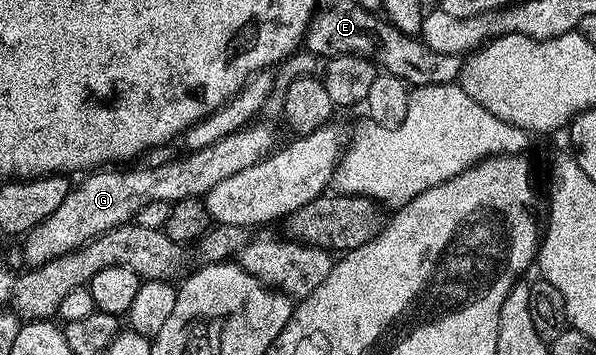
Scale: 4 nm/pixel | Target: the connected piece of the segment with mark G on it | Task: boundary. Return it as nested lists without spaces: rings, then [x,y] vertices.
[[[105,170],[90,171],[86,175],[90,176],[78,188],[76,185],[69,191],[67,198],[63,198],[63,206],[59,206],[59,210],[55,210],[55,214],[51,214],[28,233],[24,240],[26,240],[25,250],[30,257],[30,265],[45,264],[56,256],[74,251],[93,237],[101,236],[113,228],[120,227],[121,224],[130,223],[136,217],[133,215],[146,207],[143,196],[132,192],[132,170],[101,171]]]

